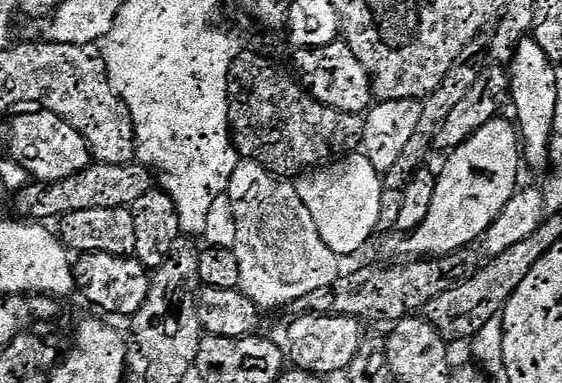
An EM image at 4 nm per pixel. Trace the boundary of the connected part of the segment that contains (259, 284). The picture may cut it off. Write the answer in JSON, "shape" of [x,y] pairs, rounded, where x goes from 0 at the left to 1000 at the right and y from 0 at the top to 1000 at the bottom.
{"shape":[[[431,415],[425,418],[423,431],[413,449],[409,483],[404,488],[402,512],[409,517],[411,561],[416,567],[420,624],[415,640],[415,655],[420,666],[420,687],[427,692],[427,752],[431,765],[441,781],[448,781],[468,809],[488,807],[493,796],[516,796],[521,799],[541,770],[555,770],[555,760],[564,760],[569,749],[584,749],[605,718],[605,674],[601,663],[589,655],[589,650],[577,634],[577,624],[569,624],[569,614],[562,603],[562,587],[555,582],[555,567],[548,561],[539,530],[530,517],[525,486],[514,470],[496,467],[484,452],[477,452],[470,436],[463,436],[456,426]]]}

